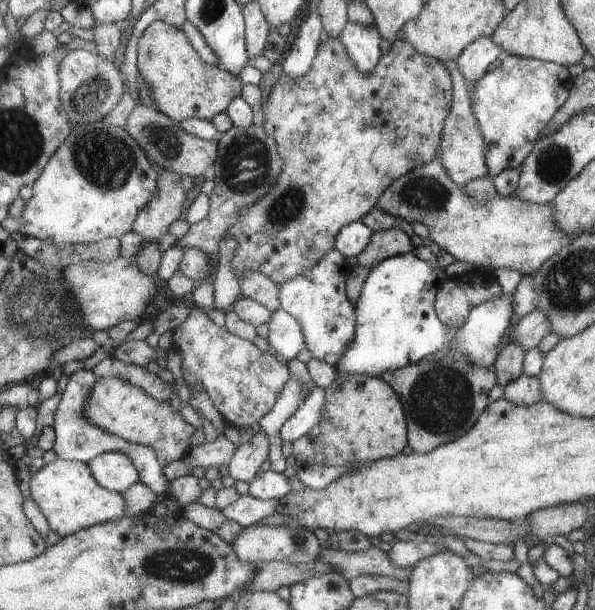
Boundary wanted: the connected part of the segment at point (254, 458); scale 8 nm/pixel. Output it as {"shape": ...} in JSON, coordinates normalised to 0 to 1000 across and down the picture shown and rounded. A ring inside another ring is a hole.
{"shape":[[[440,705],[427,708],[412,728],[405,726],[383,761],[385,779],[393,787],[425,789],[455,738],[452,715]]]}

